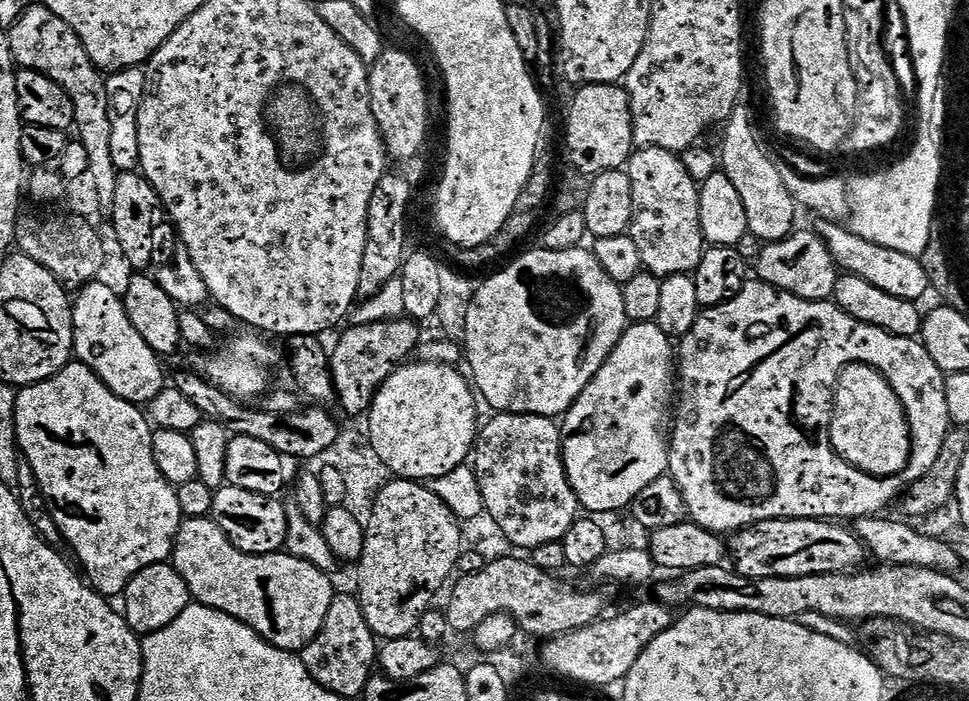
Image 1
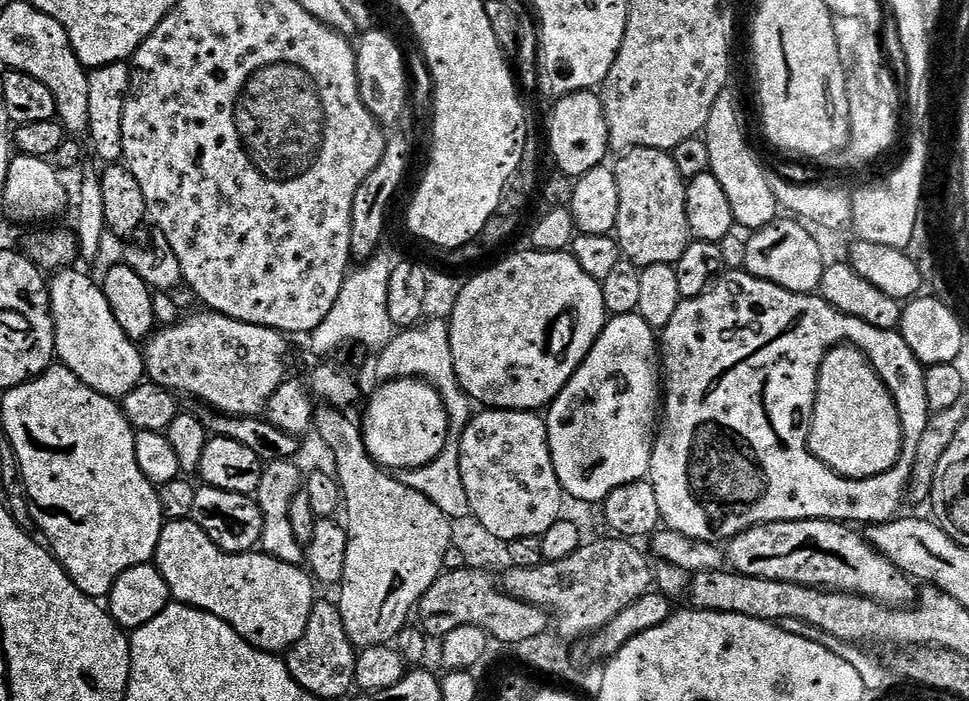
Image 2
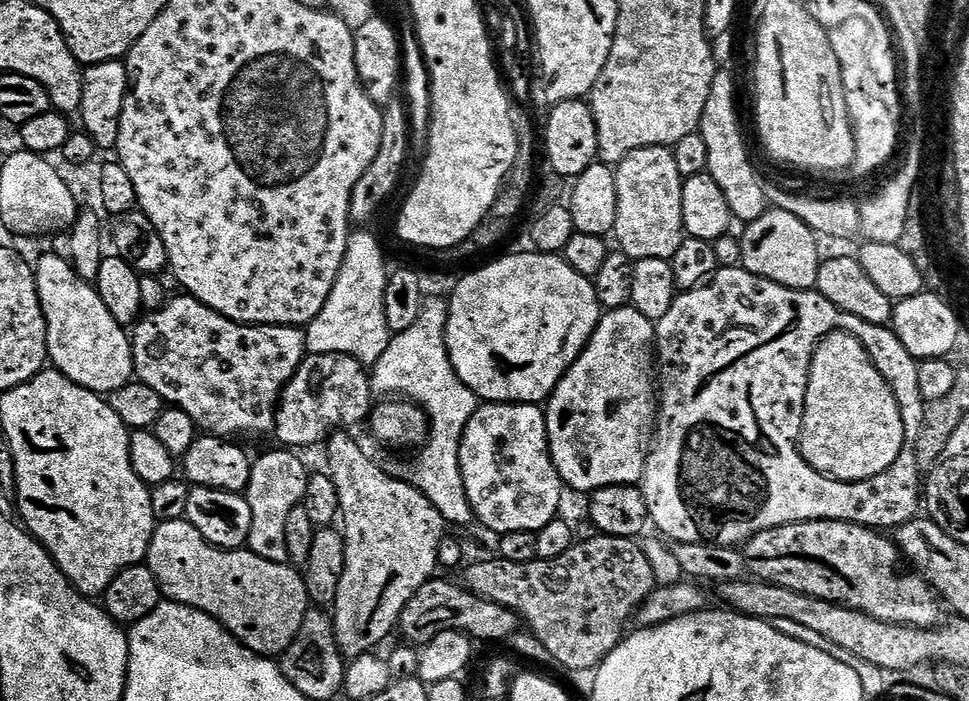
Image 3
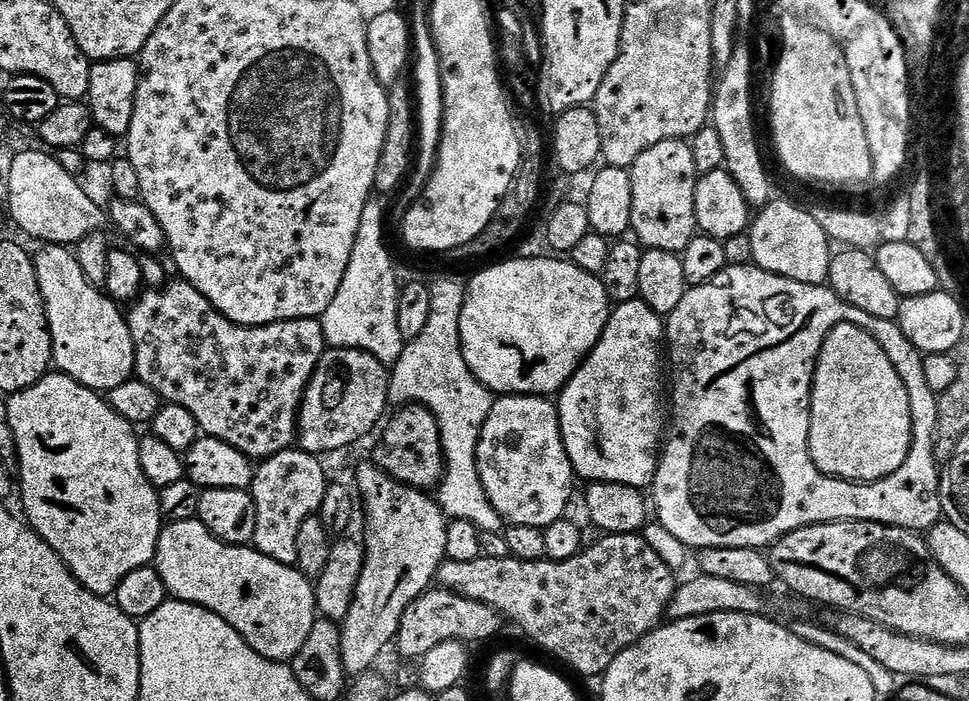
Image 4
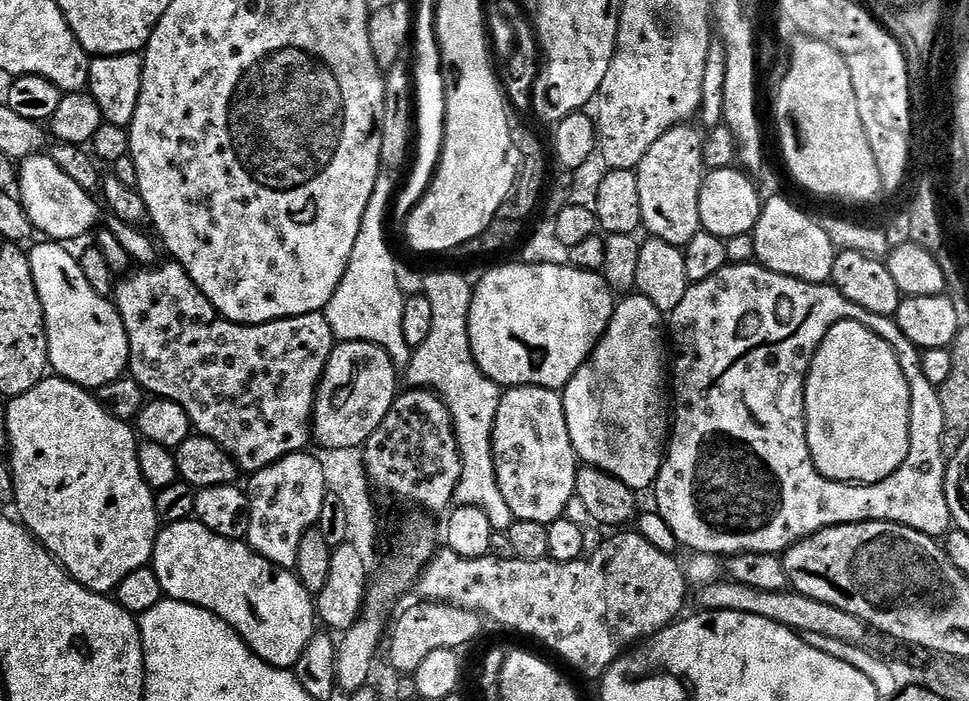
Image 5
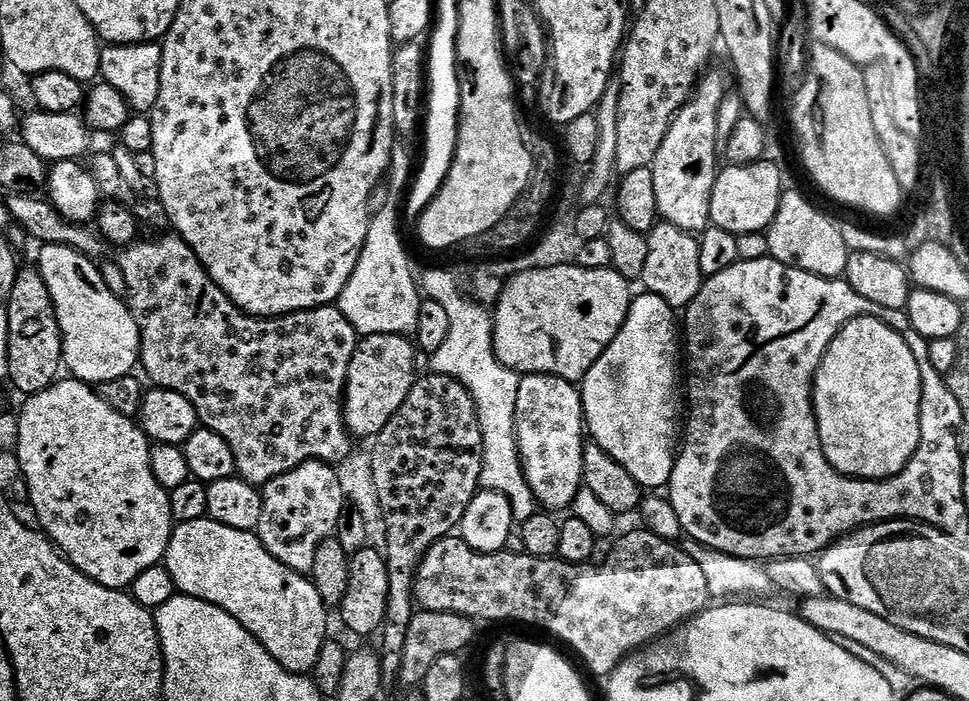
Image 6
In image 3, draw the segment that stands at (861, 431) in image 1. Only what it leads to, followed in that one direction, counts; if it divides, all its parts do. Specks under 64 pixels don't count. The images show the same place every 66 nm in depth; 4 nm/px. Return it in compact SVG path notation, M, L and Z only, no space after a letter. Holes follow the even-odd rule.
M837 330L820 341L812 359L806 400L804 435L800 441L801 455L812 467L841 481L870 480L891 470L906 443L899 404L889 381L875 366L870 354L857 337L846 330Z

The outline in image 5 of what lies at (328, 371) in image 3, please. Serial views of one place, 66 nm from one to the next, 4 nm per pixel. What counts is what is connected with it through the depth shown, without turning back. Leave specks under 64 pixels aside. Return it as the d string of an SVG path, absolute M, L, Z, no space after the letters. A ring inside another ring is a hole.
M356 341L352 346L353 366L350 372L352 381L349 382L348 388L337 396L317 395L316 405L312 408L312 434L320 448L363 449L368 439L378 430L378 426L382 426L386 414L390 414L390 406L398 395L398 387L396 388L398 367L387 350L366 341Z

